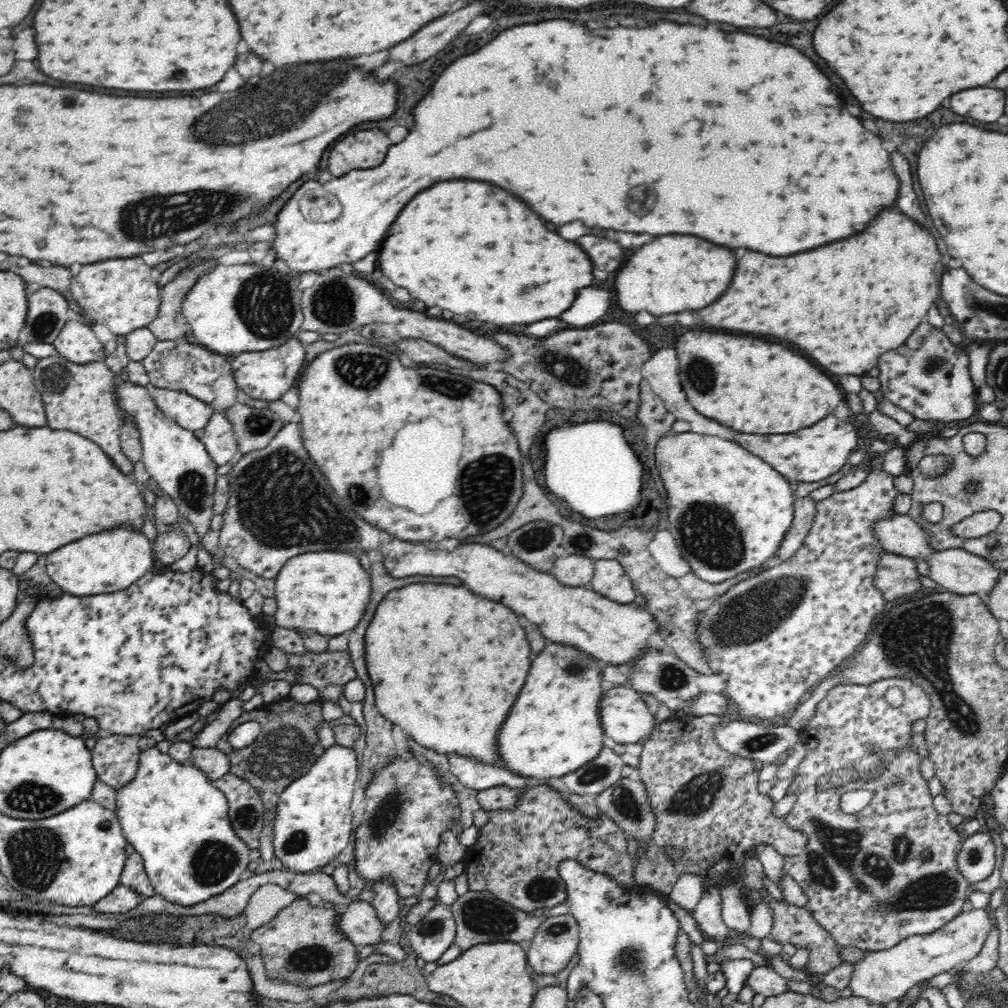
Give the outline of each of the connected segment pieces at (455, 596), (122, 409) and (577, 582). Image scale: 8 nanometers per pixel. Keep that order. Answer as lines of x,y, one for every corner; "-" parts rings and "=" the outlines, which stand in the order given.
416,582
394,588
376,606
364,630
364,663
372,681
376,708
426,748
445,755
456,752
496,765
496,734
530,668
530,646
526,640
516,613
489,598
478,598
462,584
=
124,381
116,387
114,394
115,408
122,415
123,422
130,421
138,430
142,447
141,461
150,479
177,505
179,514
195,526
198,535
208,532
213,512
212,492
217,480
217,466
204,443
194,436
193,431
180,427
158,409
144,386
=
568,554
567,556
557,557
548,572
556,577
560,585
588,587
590,580
592,580
594,568
595,560
593,558

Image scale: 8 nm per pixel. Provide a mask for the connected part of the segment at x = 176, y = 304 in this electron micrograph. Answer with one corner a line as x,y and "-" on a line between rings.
217,261
198,263
174,277
161,288
160,306
158,306
156,318
146,326
148,330
152,331
152,335
156,337
157,341
173,341
180,337
184,338
188,332
188,323
181,313
182,302
184,302
188,290
194,286
194,282
217,263

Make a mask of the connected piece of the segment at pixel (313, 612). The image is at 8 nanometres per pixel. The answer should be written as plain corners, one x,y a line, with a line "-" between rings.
312,551
288,558
274,581
274,624
297,630
314,630
322,636
348,632
364,616
370,602
370,579
354,553

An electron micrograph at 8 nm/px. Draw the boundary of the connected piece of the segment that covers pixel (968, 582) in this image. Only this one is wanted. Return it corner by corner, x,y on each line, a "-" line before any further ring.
958,548
935,550
926,562
927,576
946,590
958,594
990,592
1001,572
986,559

